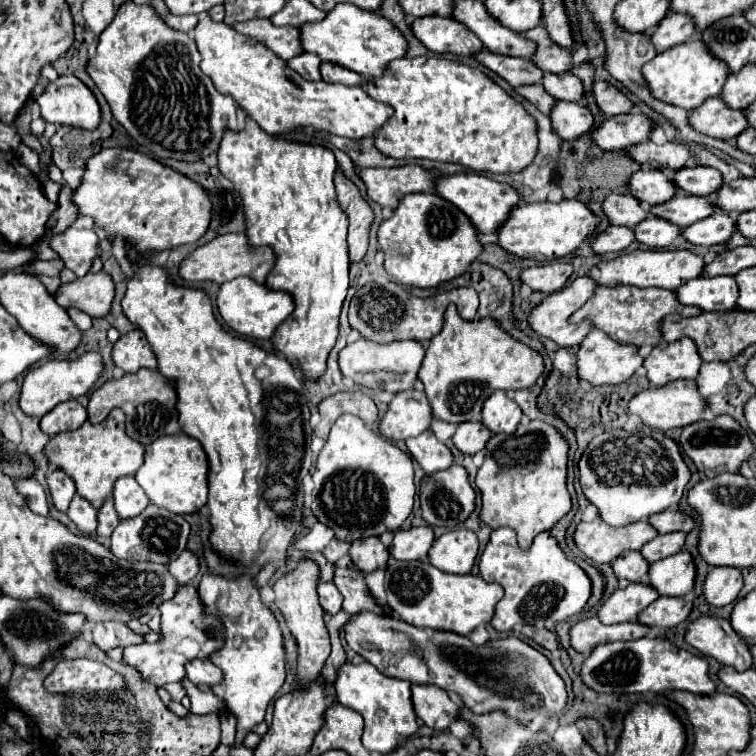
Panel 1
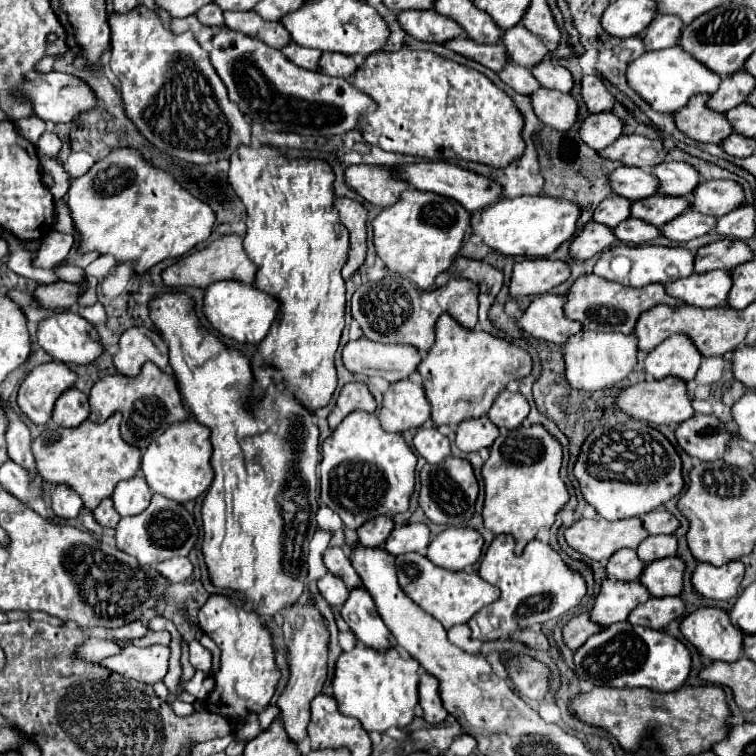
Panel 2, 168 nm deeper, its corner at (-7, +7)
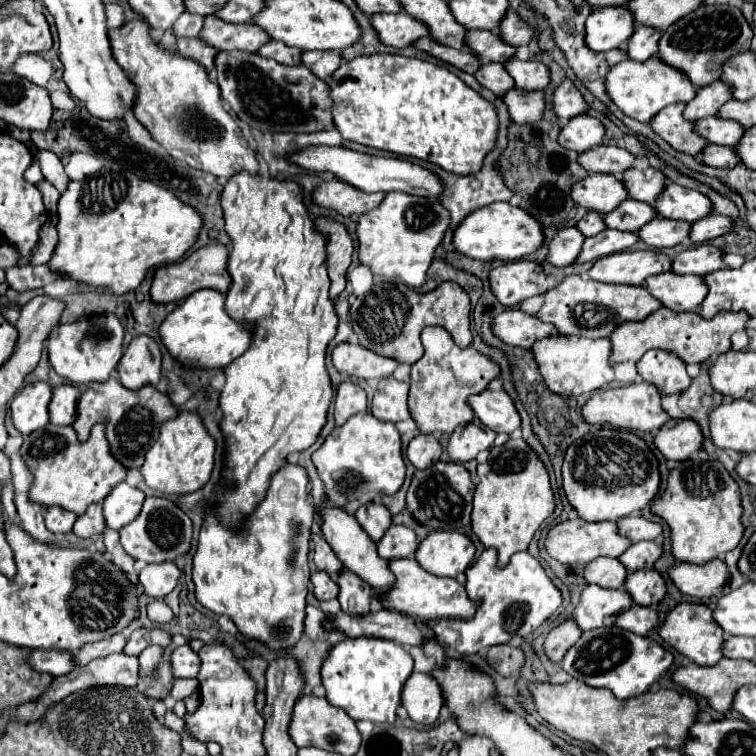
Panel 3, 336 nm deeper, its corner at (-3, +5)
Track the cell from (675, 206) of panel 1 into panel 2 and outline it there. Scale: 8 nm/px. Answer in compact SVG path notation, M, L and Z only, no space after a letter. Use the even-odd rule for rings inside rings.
M651 195L631 203L631 215L641 221L649 221L655 227L663 227L673 217L681 215L687 209L685 197L667 197L667 195Z

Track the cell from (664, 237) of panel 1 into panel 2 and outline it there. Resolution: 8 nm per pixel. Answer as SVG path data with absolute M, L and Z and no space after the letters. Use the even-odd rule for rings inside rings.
M627 219L627 221L621 221L615 229L613 229L617 241L621 243L633 243L633 245L643 245L643 243L649 243L653 241L657 235L659 235L659 229L653 227L653 225L647 225L645 221L639 221L639 219Z

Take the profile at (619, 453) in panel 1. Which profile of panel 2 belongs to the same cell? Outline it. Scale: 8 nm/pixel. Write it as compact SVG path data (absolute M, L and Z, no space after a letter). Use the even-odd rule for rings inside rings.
M641 421L593 429L581 445L573 473L583 499L609 521L643 517L683 491L679 453L659 431Z

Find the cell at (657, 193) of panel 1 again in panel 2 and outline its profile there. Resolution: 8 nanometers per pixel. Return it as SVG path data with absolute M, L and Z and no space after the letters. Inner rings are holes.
M617 167L609 175L609 187L615 195L637 201L657 191L657 179L649 171L637 167Z

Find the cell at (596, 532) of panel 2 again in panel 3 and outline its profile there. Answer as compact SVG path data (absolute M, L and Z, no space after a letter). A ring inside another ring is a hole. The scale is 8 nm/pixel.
M573 519L573 521L563 521L555 525L545 541L545 547L551 557L555 557L561 563L581 563L587 565L589 561L607 555L607 557L619 557L631 547L631 539L623 537L619 533L617 523L613 521L601 521L601 523L589 523L585 519Z

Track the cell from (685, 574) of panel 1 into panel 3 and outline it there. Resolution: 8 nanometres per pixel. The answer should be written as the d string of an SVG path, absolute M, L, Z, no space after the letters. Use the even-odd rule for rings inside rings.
M655 569L629 573L625 579L625 589L629 591L629 595L637 605L647 605L647 607L657 605L667 593L665 579Z

